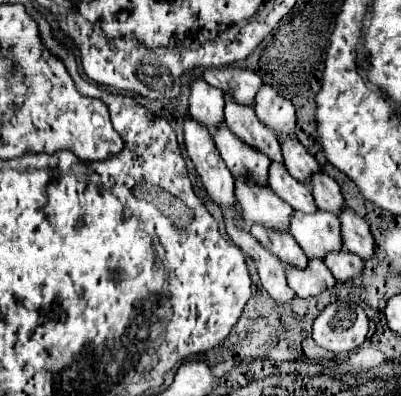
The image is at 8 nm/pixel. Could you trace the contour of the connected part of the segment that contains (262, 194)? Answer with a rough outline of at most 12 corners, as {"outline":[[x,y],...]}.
{"outline":[[236,178],[246,222],[288,230],[292,208],[270,186]]}

